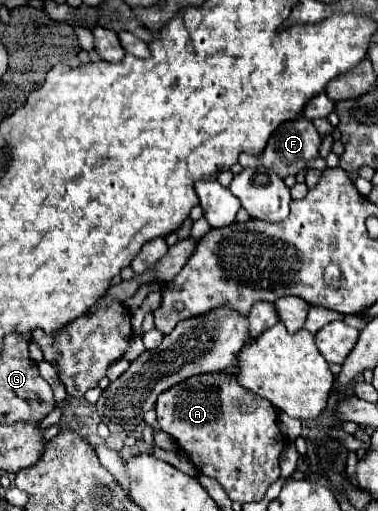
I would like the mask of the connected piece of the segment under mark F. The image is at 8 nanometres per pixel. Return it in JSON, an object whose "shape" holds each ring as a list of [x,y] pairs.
{"shape":[[[299,116],[299,118],[295,118],[295,120],[283,122],[283,124],[273,132],[273,136],[269,138],[265,150],[263,150],[259,156],[241,154],[241,156],[239,156],[239,164],[241,164],[243,168],[247,168],[247,166],[265,166],[265,168],[271,168],[273,172],[277,172],[277,176],[287,178],[287,176],[295,176],[299,170],[307,168],[307,162],[319,156],[319,146],[321,146],[321,136],[319,136],[319,132],[315,130],[313,122],[311,122],[309,118],[305,118],[305,116]]]}

